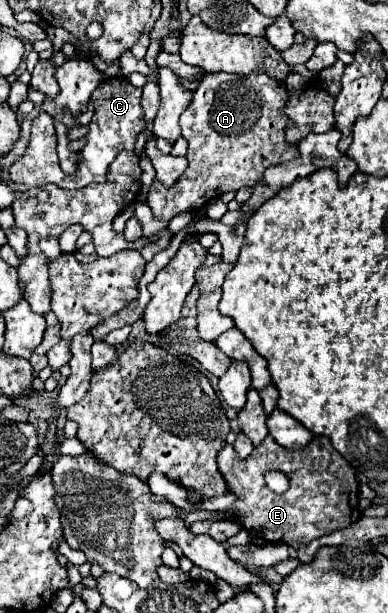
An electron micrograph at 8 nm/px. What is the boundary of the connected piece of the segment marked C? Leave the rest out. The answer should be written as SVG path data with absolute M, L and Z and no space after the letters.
M111 77L95 93L91 95L91 101L95 105L95 115L89 123L89 131L83 137L85 147L79 151L79 165L77 165L77 181L83 183L83 187L91 183L103 183L107 175L107 167L115 159L115 153L123 149L133 149L135 137L143 131L143 111L141 111L141 89L133 87L127 77Z

